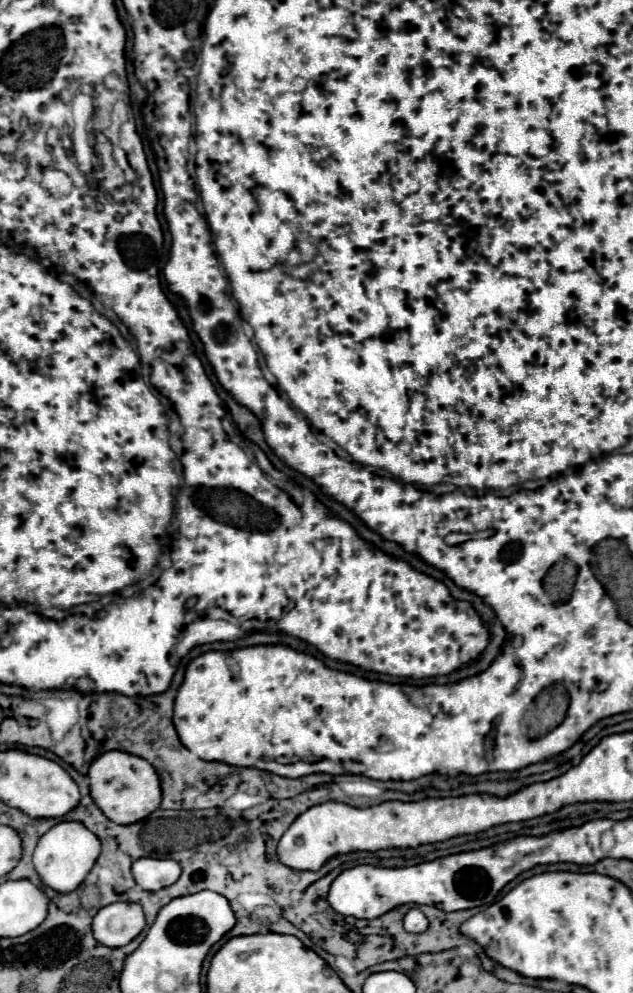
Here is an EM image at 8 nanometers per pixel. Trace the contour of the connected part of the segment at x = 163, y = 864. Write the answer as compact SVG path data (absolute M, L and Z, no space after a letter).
M140 858L132 864L132 874L142 890L156 892L174 884L182 874L182 866L170 858Z

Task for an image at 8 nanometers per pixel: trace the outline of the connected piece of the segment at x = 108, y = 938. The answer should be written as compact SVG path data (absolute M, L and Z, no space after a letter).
M114 902L104 906L92 922L94 938L100 944L118 948L136 938L146 926L144 910L138 902Z

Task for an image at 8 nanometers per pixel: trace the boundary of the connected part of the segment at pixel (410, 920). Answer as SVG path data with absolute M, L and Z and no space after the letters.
M412 908L404 916L404 928L408 932L424 932L428 928L428 920L426 920L426 916L418 908Z

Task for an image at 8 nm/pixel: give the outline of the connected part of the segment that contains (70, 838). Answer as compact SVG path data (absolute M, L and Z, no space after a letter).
M58 822L40 838L34 850L34 866L48 886L64 894L76 890L82 884L82 880L92 870L98 856L100 856L100 838L94 832L90 832L82 822Z

